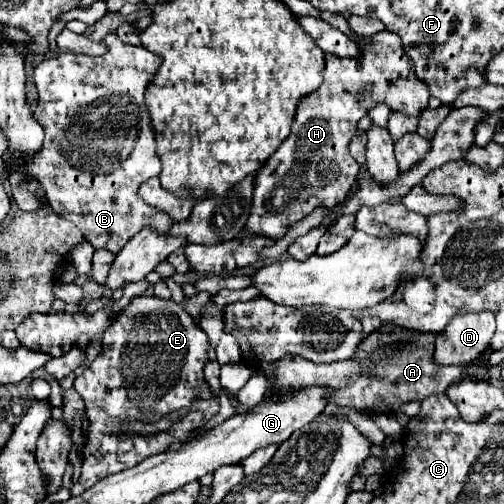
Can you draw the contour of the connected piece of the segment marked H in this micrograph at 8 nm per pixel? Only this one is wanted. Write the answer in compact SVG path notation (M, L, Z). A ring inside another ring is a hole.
M383 32L371 40L363 40L359 46L363 50L359 60L333 54L325 56L323 84L299 102L289 138L259 170L255 202L245 226L247 230L279 240L291 222L305 218L319 206L333 206L339 202L357 180L361 168L351 158L347 146L357 130L359 118L365 116L369 108L379 102L387 102L391 110L401 110L405 114L415 114L427 108L429 88L425 82L413 80L417 78L415 66L403 52L395 34ZM271 222L275 224L275 232L271 230Z

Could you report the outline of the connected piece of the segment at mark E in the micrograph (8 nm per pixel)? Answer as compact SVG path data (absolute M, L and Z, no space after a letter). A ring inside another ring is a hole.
M137 296L129 302L129 306L111 322L111 326L103 332L103 350L101 354L83 370L81 376L75 378L75 390L85 398L87 416L89 416L89 436L83 450L83 470L79 482L85 488L91 488L99 480L107 478L109 474L127 470L141 460L161 454L167 450L171 442L187 442L189 432L203 426L209 418L219 412L219 402L213 398L205 398L203 402L195 402L195 398L203 396L205 390L195 390L197 386L205 384L203 366L207 362L207 348L209 340L207 334L197 326L197 322L185 312L185 308L173 300L163 300L157 296ZM189 406L189 414L177 422L171 430L155 436L139 436L139 438L115 438L115 430L123 430L125 418L135 418L141 422L155 422L163 418L171 410L179 410Z

